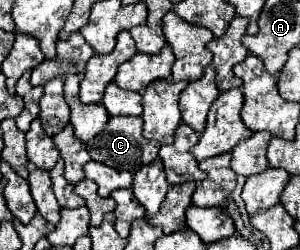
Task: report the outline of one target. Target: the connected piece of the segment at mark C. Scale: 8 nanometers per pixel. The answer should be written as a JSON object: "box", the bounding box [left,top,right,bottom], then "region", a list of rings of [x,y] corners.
{"box":[86,116,158,172],"region":[[[116,116],[108,120],[108,126],[92,140],[86,144],[86,150],[92,160],[102,162],[106,166],[112,166],[116,170],[128,170],[136,172],[146,164],[152,164],[158,158],[158,148],[154,140],[146,140],[142,136],[142,118],[140,116]]]}

